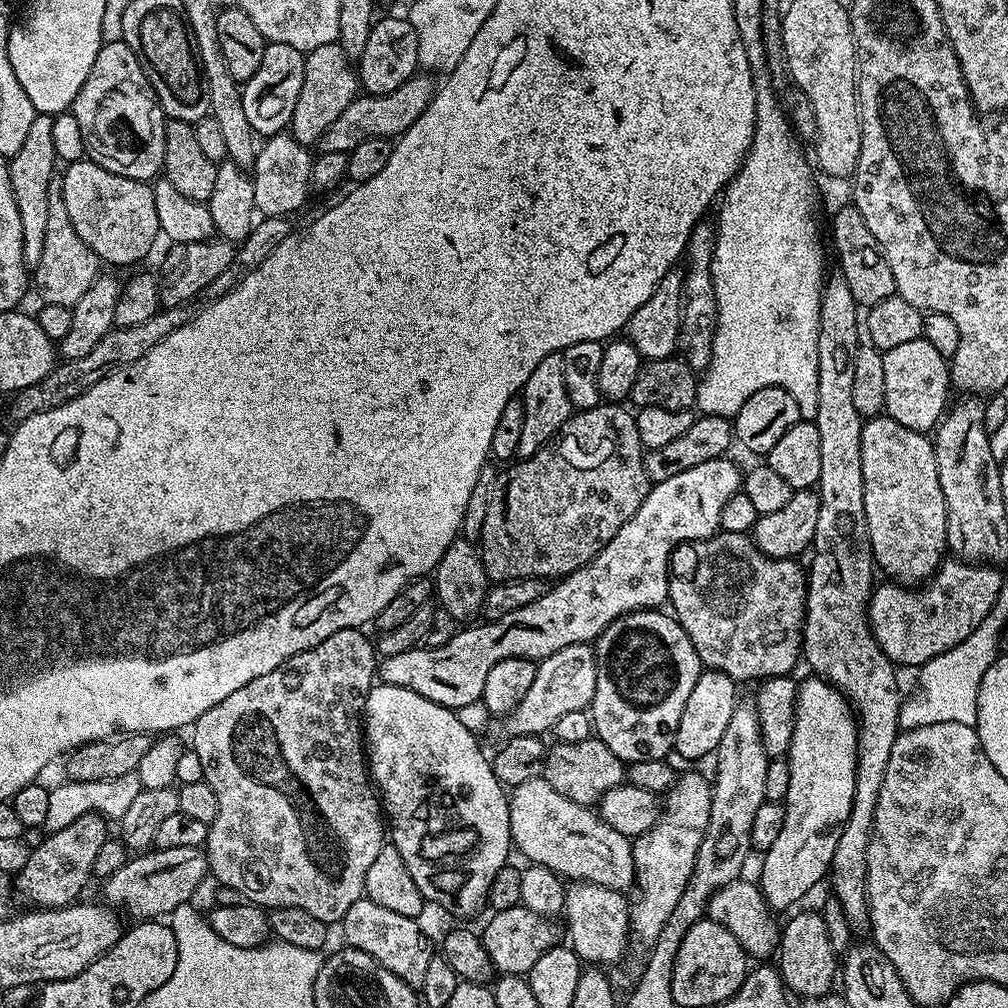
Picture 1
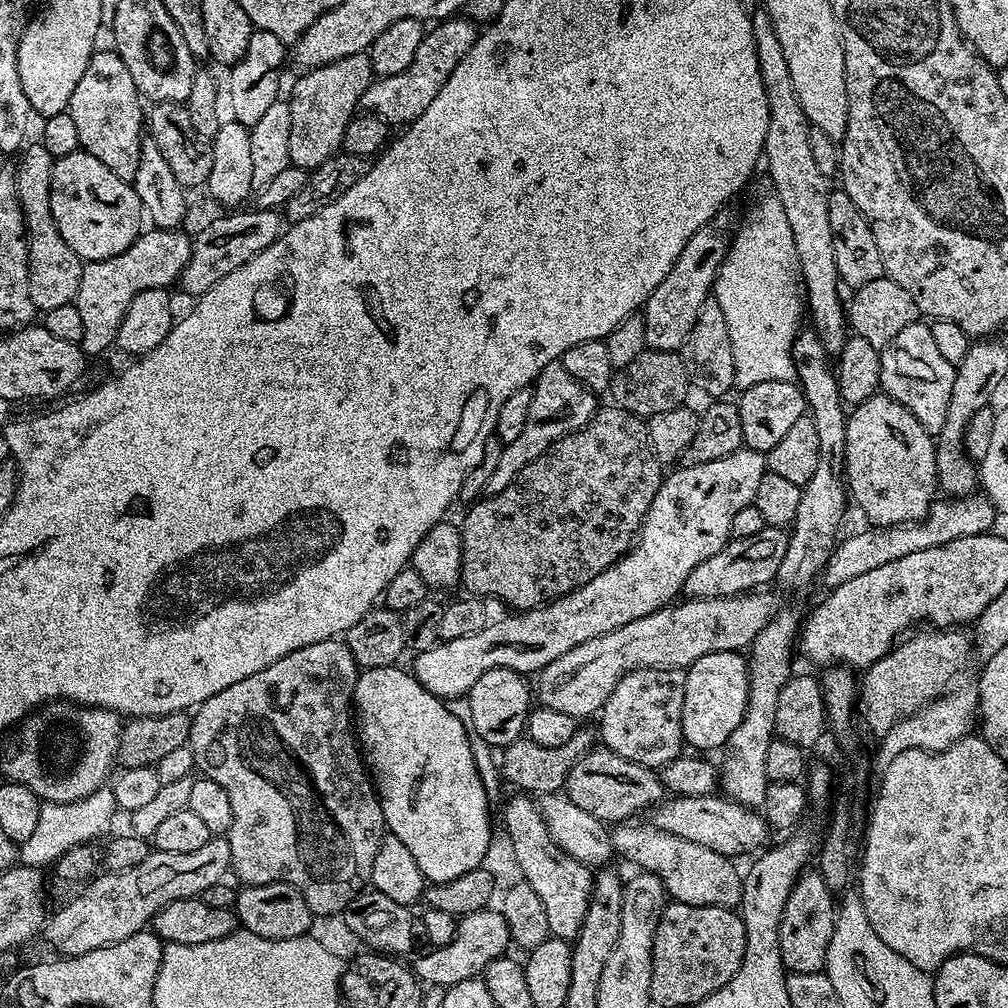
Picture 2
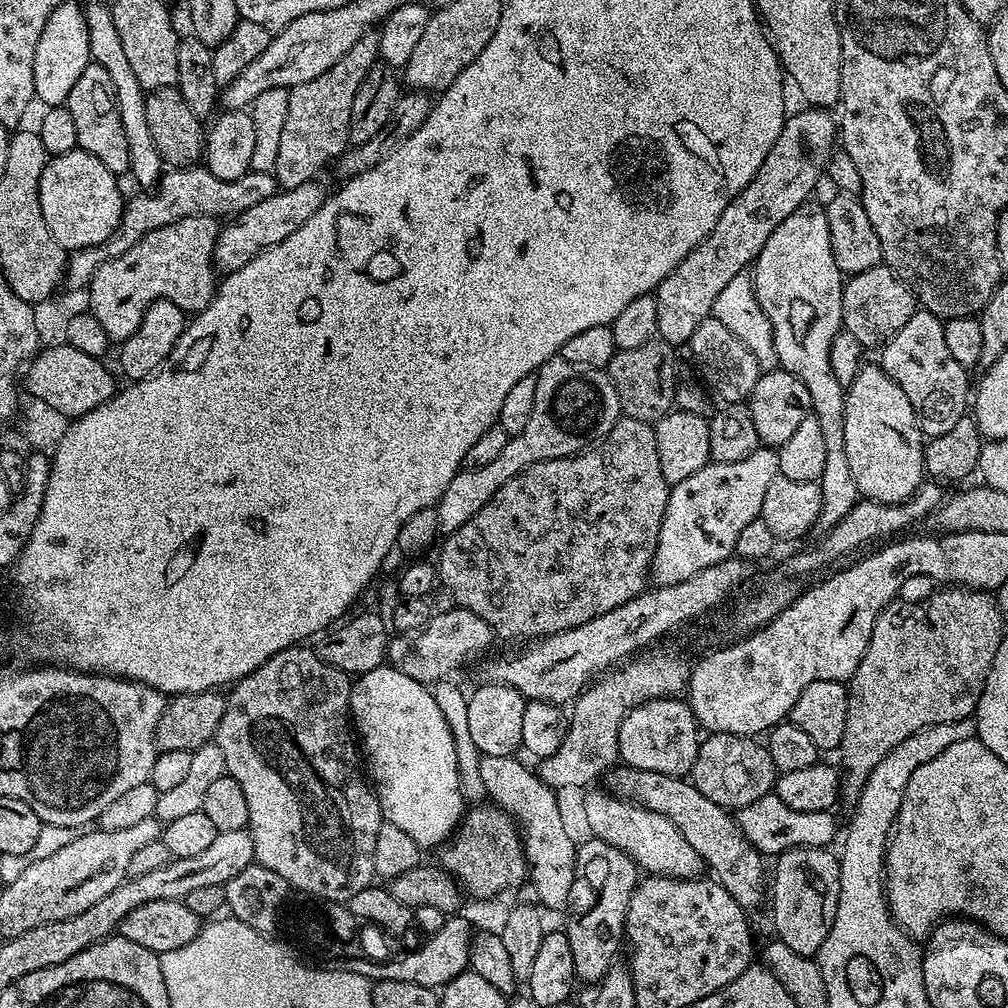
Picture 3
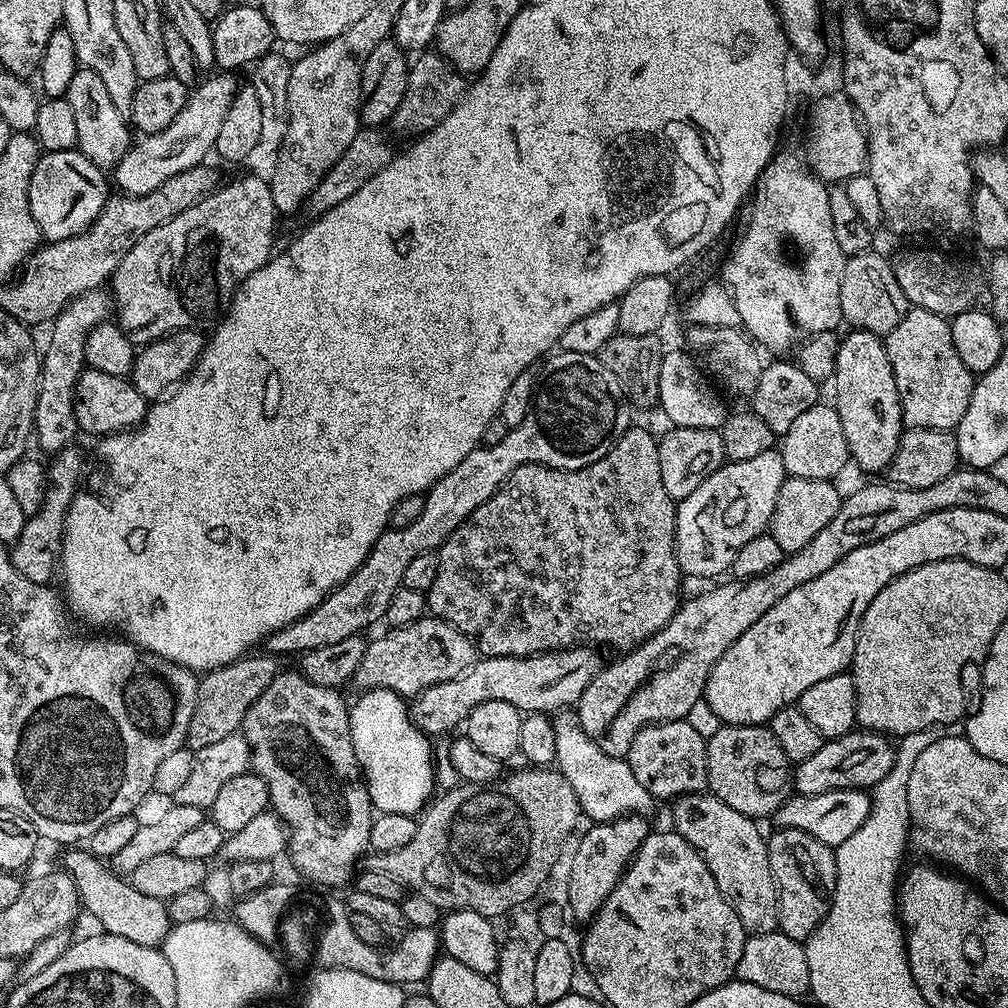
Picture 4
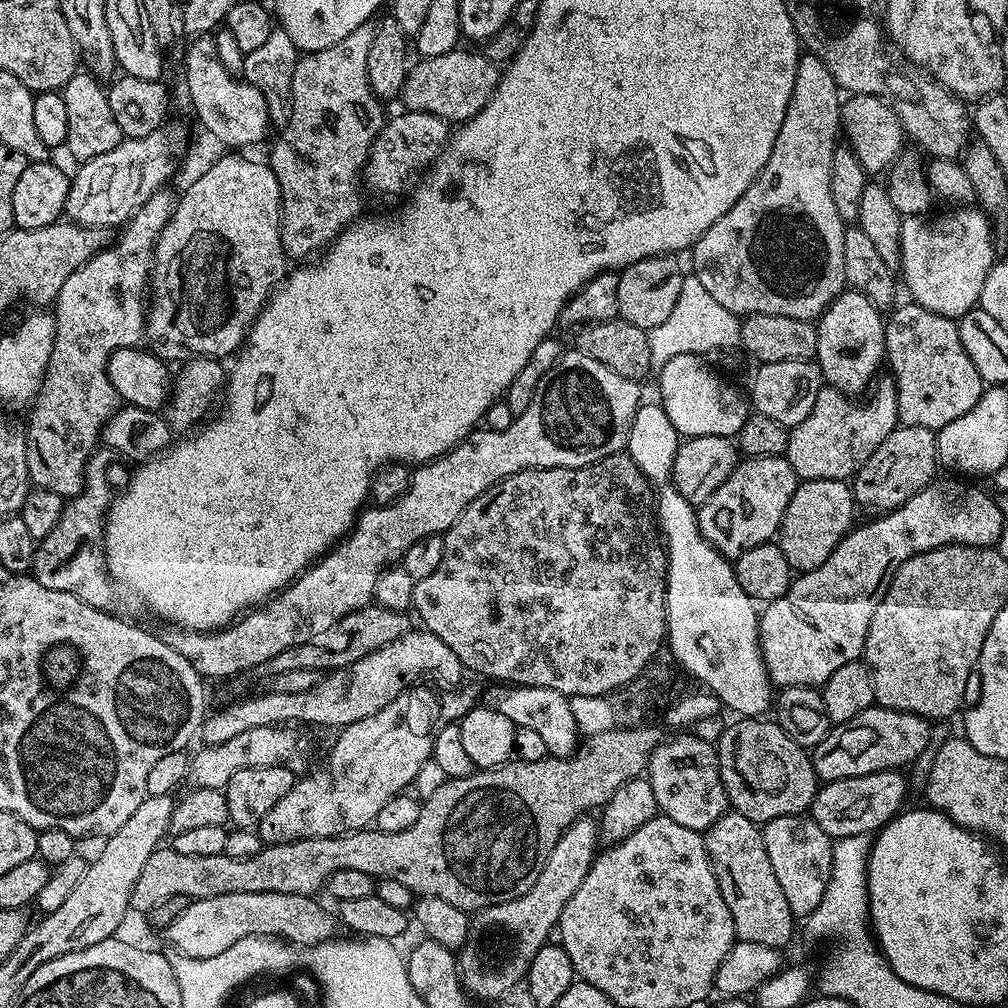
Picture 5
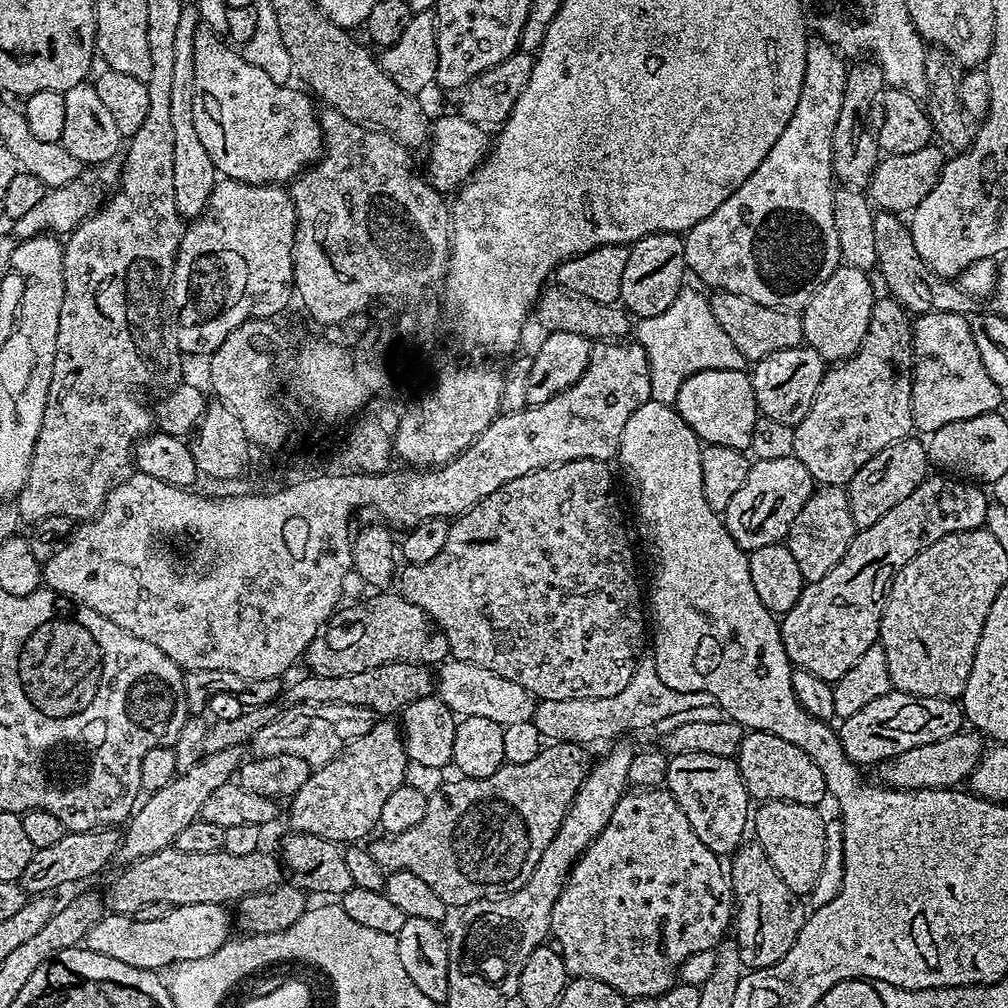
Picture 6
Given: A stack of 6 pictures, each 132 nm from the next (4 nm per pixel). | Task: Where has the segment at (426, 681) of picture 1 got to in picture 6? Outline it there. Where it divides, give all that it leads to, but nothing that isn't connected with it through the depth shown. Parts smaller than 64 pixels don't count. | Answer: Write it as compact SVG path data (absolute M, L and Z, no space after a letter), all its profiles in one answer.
M796 456L756 460L746 474L746 482L723 510L724 529L745 550L779 544L785 539L802 506L812 497L814 481L810 470Z

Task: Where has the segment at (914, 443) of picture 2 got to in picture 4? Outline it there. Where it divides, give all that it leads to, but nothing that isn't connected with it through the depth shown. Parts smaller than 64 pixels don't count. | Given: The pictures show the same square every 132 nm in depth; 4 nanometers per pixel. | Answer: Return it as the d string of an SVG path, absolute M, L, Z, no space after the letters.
M859 330L849 331L849 336L846 335L840 341L840 349L838 350L838 358L836 359L836 374L834 377L834 385L836 384L836 400L834 399L834 406L838 410L838 414L842 418L842 430L846 434L846 442L848 443L848 455L864 472L880 472L883 473L891 464L894 454L900 445L900 437L906 431L904 422L904 411L900 405L900 395L898 394L898 386L894 382L894 370L890 366L890 358L884 349L884 340L876 336L872 332L861 332Z

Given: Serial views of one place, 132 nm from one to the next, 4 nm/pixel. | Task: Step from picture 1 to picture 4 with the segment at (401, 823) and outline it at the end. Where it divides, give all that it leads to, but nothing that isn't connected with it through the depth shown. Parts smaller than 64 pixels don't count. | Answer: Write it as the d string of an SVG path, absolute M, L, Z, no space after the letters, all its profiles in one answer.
M370 688L359 694L348 713L350 734L373 809L407 816L423 813L433 799L432 788L437 787L433 741L412 723L405 697L385 688Z

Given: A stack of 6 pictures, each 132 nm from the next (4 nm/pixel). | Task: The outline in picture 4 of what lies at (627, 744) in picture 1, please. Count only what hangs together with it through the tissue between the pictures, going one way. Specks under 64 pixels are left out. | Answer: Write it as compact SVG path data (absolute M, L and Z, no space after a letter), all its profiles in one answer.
M687 719L665 720L662 724L648 724L634 738L626 757L634 778L646 786L657 801L675 801L681 796L703 793L708 787L708 746L706 736Z

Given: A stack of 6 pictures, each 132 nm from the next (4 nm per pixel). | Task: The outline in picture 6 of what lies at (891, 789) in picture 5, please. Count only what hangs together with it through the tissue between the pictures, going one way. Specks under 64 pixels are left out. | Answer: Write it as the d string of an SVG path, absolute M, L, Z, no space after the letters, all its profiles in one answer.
M961 730L950 734L950 738L926 742L926 746L914 746L914 750L906 750L906 754L881 760L874 768L875 779L881 785L900 788L904 792L913 792L919 788L956 788L972 775L985 751L985 741L975 731Z

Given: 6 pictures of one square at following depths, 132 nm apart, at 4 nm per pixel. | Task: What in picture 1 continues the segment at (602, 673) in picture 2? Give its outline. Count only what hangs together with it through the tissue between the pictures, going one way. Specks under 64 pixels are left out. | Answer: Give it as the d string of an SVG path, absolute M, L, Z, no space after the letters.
M591 643L571 644L536 665L534 683L526 690L526 698L513 712L503 717L508 736L540 736L551 733L552 727L566 714L583 712L591 705L596 689L596 653Z

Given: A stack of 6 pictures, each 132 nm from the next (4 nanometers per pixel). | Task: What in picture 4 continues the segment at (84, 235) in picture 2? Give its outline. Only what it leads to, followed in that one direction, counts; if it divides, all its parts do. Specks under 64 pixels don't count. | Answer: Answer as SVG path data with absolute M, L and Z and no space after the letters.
M78 150L41 155L38 166L34 166L34 174L30 174L28 197L30 214L34 214L34 222L38 222L45 241L74 238L74 234L82 234L94 223L110 199L104 176L102 169Z

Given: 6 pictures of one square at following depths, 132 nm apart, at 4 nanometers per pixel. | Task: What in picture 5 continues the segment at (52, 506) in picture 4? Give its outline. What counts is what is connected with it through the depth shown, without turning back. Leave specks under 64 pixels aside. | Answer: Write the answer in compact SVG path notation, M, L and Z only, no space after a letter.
M100 446L93 452L88 460L84 488L65 503L57 525L37 543L30 569L31 575L42 586L74 594L82 602L105 610L113 607L112 588L114 589L114 581L108 574L108 565L104 563L102 543L108 506L114 499L114 491L108 485L108 467L112 460L114 461L114 453L110 448Z

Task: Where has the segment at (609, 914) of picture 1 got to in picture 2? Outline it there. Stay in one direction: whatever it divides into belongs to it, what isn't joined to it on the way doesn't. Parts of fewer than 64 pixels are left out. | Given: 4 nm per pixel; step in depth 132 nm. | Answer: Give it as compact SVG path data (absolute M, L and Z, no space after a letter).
M516 794L504 808L504 828L512 839L512 852L520 867L523 883L538 894L546 909L548 931L557 940L575 941L584 925L588 903L592 898L593 873L589 865L570 858L559 848L548 833L546 822L540 813L539 803L531 795Z

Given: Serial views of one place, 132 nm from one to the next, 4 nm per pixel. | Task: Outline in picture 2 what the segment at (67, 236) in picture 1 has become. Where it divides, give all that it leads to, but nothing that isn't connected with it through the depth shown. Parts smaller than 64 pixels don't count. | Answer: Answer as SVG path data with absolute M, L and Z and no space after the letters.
M32 143L19 153L16 181L18 182L18 198L22 202L22 214L28 231L30 298L34 298L34 306L41 313L45 313L54 310L54 306L66 306L75 301L78 294L78 282L82 282L85 261L81 260L78 254L74 254L70 246L66 246L66 238L58 234L54 214L50 214L50 182L57 157L52 156L44 144Z

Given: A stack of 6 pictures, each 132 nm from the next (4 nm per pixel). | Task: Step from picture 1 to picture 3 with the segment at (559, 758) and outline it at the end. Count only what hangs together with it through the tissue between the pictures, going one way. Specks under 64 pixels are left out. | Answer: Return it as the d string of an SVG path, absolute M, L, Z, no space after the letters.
M617 766L607 773L607 791L633 804L640 804L646 810L654 810L654 814L662 814L662 818L670 818L678 830L682 830L682 838L698 850L703 867L710 871L711 879L721 884L745 910L752 910L766 896L766 872L764 876L765 857L742 834L739 823L729 809L716 805L706 798L683 776L658 774L654 770L638 770L627 766Z

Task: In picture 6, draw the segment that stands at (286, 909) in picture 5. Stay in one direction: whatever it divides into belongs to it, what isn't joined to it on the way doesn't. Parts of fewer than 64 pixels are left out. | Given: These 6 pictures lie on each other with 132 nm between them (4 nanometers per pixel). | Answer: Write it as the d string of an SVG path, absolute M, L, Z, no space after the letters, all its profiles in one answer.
M177 904L169 907L162 918L154 918L154 922L138 922L130 914L105 914L84 935L82 944L98 954L106 954L106 958L118 958L118 962L126 962L135 968L161 970L180 960L206 958L206 954L214 954L218 946L230 939L231 932L228 931L233 931L233 928L233 917L225 905Z

